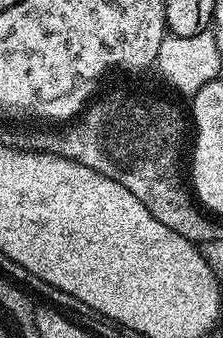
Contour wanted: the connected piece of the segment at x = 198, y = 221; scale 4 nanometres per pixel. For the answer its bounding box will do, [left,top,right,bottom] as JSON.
[26,91,205,242]

